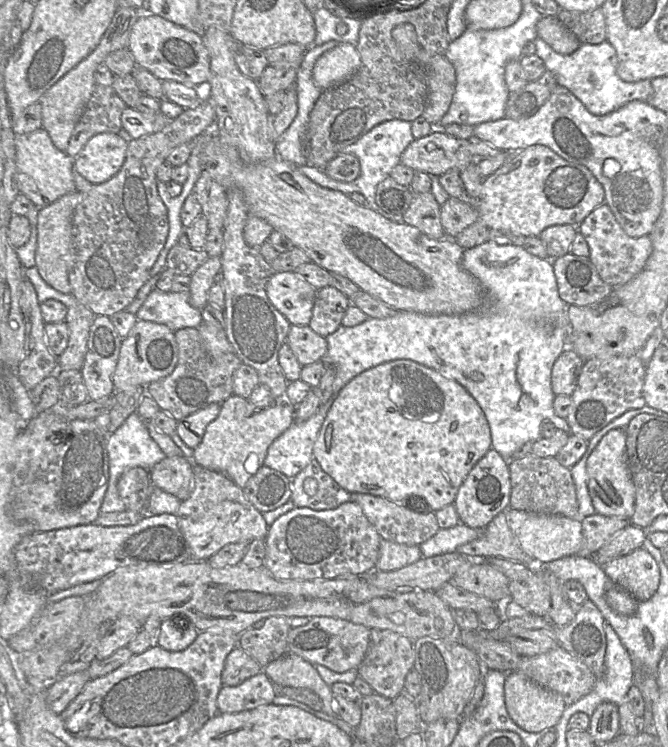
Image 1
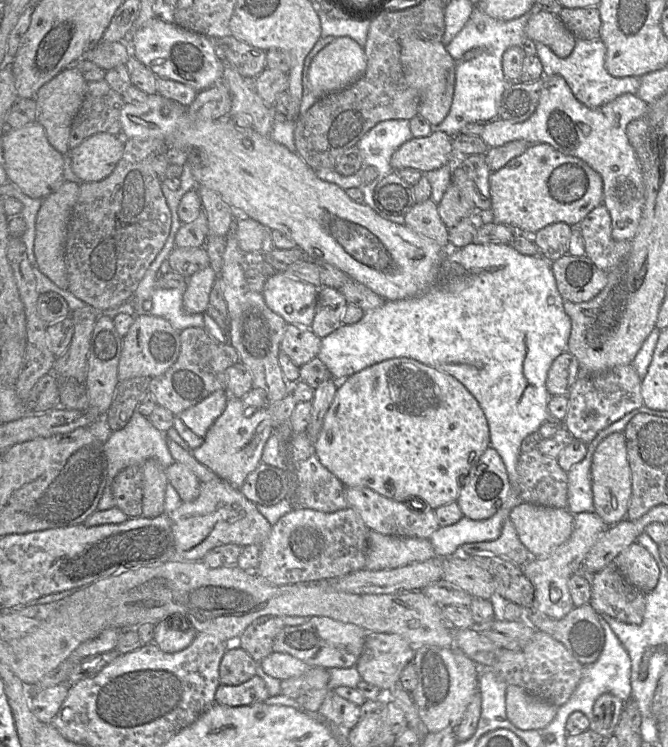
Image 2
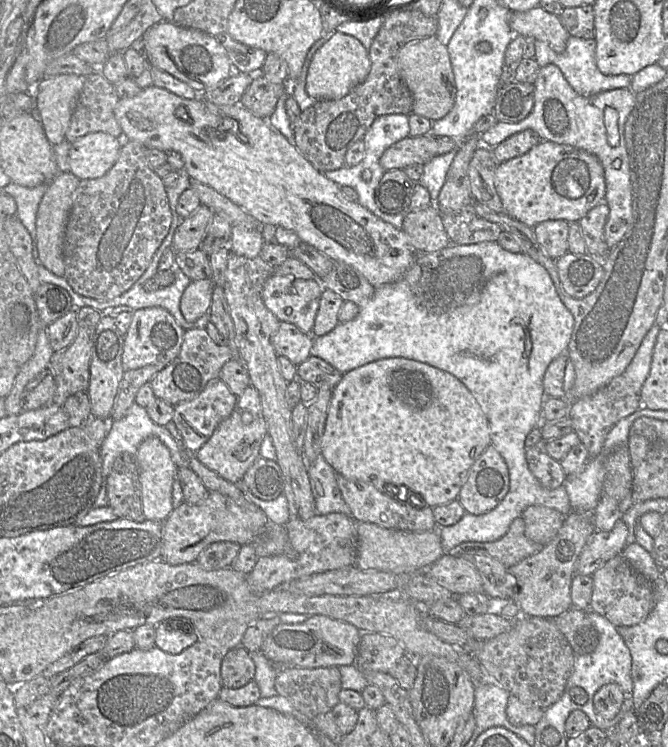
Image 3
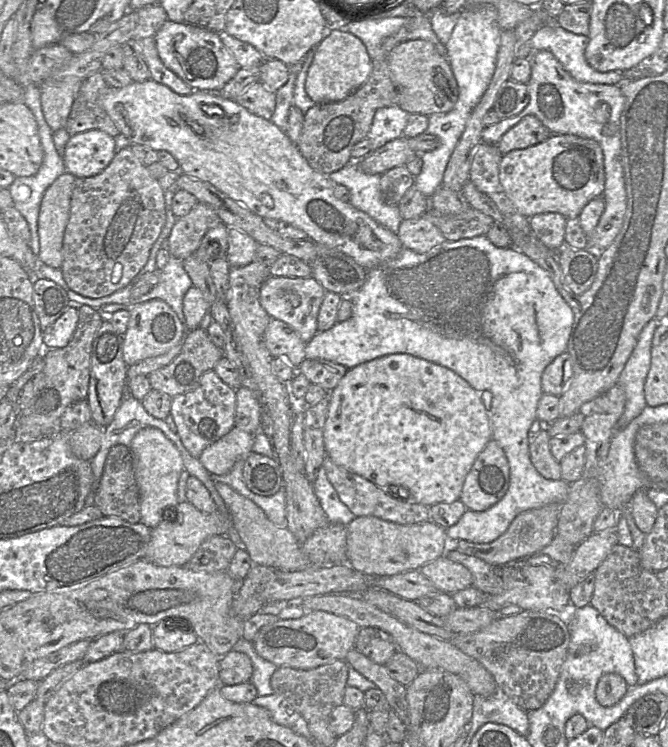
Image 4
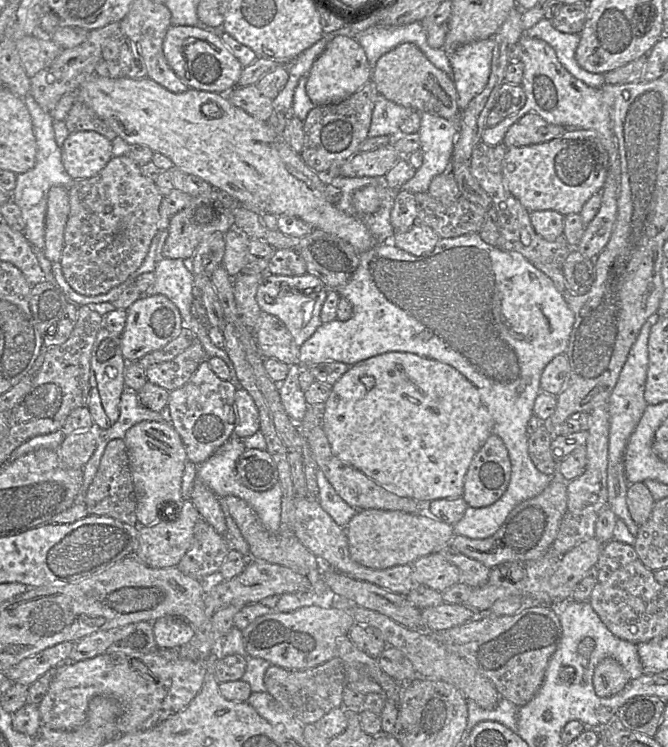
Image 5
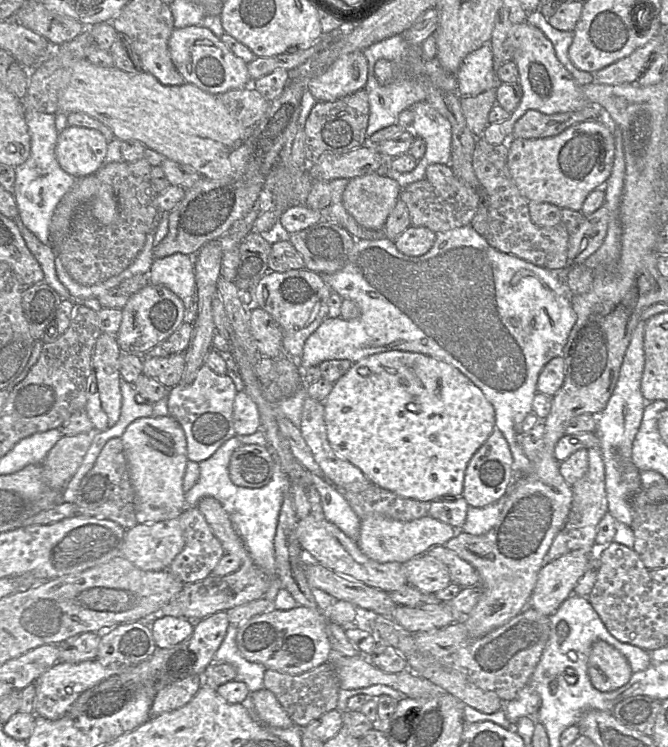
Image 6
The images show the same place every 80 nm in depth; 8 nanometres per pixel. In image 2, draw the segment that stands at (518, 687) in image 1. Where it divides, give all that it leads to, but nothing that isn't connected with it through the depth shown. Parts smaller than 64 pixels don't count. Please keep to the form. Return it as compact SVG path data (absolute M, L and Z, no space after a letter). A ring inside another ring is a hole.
M516 685L506 688L508 720L521 730L540 730L555 718L558 707L549 704Z

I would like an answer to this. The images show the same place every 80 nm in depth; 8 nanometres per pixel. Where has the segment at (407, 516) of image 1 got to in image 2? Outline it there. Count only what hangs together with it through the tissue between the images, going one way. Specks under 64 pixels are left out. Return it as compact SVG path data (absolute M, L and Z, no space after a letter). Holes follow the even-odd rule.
M345 487L345 497L350 505L362 518L365 525L372 531L383 535L429 539L440 526L435 512L426 506L403 504L386 498L366 487Z

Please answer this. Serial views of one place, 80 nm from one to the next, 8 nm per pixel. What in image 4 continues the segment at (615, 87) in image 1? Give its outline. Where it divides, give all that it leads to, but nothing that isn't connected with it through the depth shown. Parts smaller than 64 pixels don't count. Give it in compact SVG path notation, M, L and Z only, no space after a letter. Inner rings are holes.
M557 24L541 26L530 39L534 51L549 51L576 81L592 84L620 85L622 73L618 71L599 72L585 59L588 36L566 31Z

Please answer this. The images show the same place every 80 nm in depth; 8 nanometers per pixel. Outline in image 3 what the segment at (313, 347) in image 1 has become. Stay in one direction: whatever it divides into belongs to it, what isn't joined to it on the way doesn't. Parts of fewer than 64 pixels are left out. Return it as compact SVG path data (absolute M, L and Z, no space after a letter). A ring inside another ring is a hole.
M280 321L271 342L277 356L285 356L298 367L311 356L314 337L292 323Z

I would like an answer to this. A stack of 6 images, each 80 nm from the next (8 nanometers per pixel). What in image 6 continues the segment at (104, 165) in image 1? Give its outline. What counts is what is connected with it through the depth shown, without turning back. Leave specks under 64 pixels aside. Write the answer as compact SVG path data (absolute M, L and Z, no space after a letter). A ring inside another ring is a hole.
M68 125L58 133L55 155L60 167L79 179L95 174L101 168L107 145L99 131Z

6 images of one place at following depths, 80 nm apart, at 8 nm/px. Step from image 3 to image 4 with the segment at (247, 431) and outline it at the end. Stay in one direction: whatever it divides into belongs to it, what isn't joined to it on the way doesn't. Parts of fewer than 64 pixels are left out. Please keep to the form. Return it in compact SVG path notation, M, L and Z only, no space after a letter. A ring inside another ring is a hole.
M234 426L226 435L207 446L198 460L212 476L227 474L235 463L252 452L254 435Z

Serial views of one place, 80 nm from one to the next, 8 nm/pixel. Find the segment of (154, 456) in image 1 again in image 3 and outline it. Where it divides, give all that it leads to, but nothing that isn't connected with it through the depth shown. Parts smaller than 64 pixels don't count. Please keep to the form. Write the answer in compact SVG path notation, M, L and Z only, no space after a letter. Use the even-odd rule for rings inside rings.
M134 402L129 409L127 410L126 415L119 419L119 420L113 420L111 425L107 425L107 435L104 439L104 441L102 442L99 451L100 451L100 457L101 457L101 461L102 461L102 483L101 483L101 488L100 491L98 493L98 496L94 502L94 507L106 507L108 506L108 496L107 496L107 477L112 469L113 463L115 461L115 459L122 453L129 453L132 455L135 455L139 445L148 437L157 437L169 450L170 452L170 456L172 461L175 463L175 465L179 468L179 467L188 467L189 464L189 458L190 455L189 453L194 453L194 452L188 452L184 446L183 443L176 441L171 434L169 433L169 431L165 428L165 426L160 426L155 424L151 418L149 417L149 415L147 414L147 411L145 408L139 406L136 402Z

